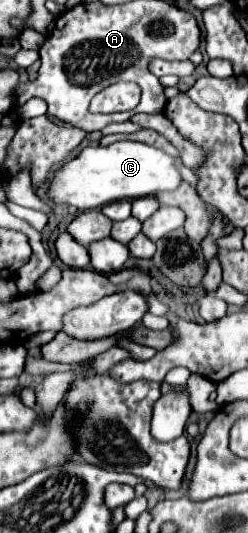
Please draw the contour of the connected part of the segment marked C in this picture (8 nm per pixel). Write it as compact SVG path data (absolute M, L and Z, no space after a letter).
M115 142L111 146L89 146L77 158L67 162L53 178L49 186L49 200L57 204L75 206L77 210L103 208L117 200L137 200L155 196L159 192L177 190L183 176L175 164L175 158L161 148L143 142Z

